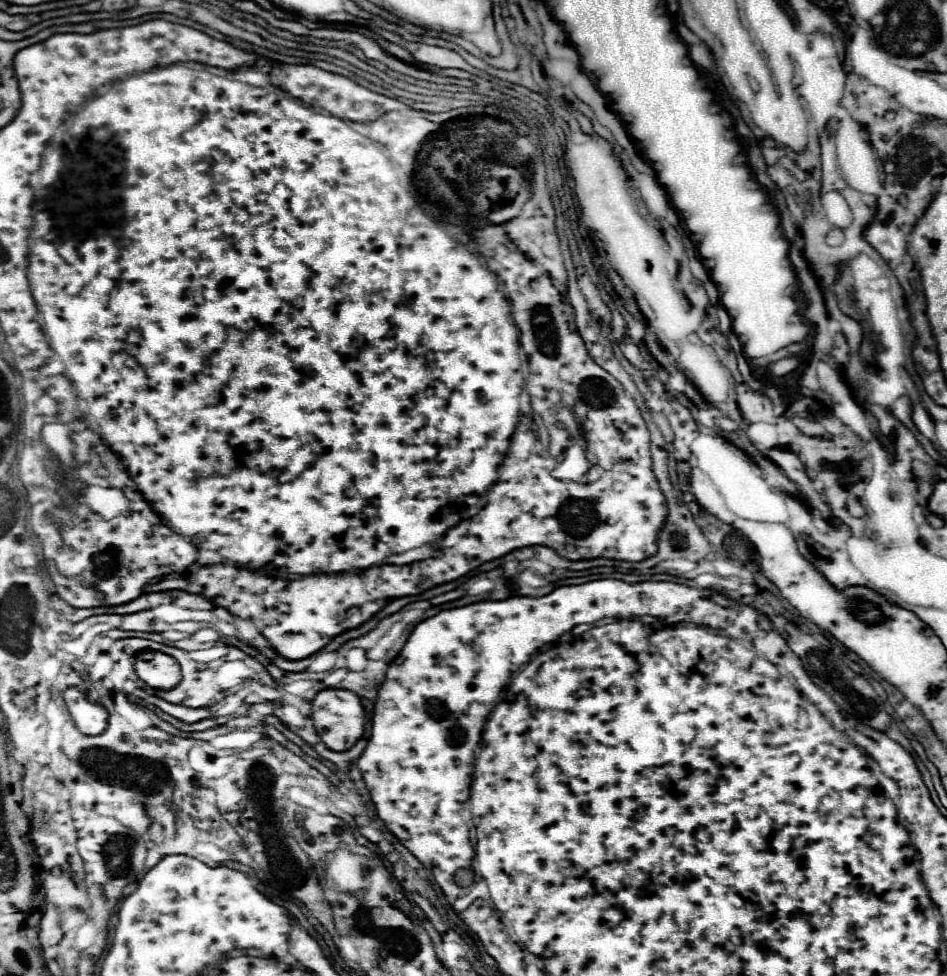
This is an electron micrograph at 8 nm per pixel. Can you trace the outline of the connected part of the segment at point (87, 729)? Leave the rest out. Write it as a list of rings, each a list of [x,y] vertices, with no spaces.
[[[77,688],[65,690],[63,698],[65,698],[65,704],[67,704],[77,728],[83,734],[95,736],[95,734],[101,734],[107,728],[109,714],[101,704],[89,702],[87,696],[83,692],[79,692]]]

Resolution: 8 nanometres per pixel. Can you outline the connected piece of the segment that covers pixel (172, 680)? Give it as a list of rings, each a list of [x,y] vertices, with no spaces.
[[[141,652],[135,662],[137,676],[151,688],[159,690],[171,690],[181,682],[181,668],[177,666],[177,660],[161,654],[161,652]]]

